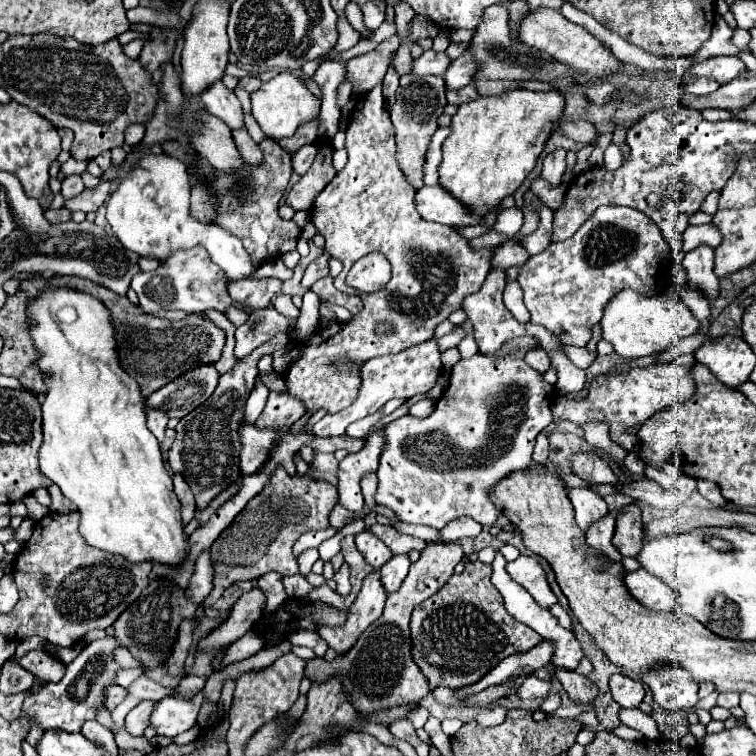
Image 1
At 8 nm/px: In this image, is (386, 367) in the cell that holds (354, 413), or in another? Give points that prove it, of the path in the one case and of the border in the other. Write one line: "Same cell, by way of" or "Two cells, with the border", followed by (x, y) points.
Same cell, by way of (386, 381)

